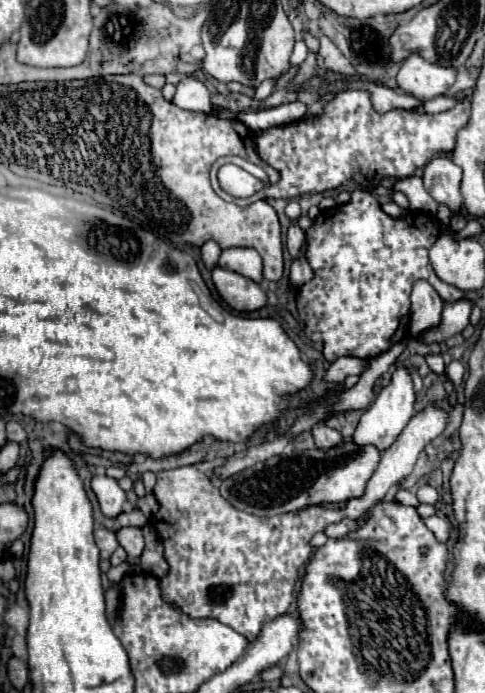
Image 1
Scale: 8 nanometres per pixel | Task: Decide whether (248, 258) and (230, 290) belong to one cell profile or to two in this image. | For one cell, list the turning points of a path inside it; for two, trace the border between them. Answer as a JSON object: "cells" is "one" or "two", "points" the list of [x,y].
{"cells":"two","points":[[217,266],[262,283]]}

